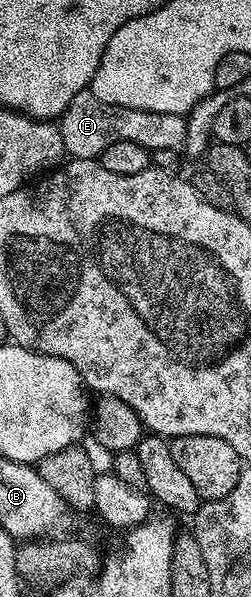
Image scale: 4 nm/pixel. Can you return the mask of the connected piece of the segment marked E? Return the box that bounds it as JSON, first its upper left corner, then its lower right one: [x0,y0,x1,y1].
[60,91,186,160]

